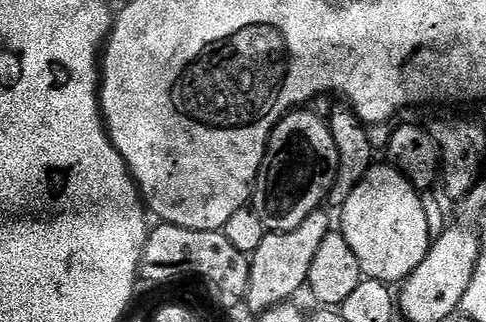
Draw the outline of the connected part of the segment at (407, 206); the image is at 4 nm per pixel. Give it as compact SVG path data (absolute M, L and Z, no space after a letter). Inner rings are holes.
M396 166L370 167L360 185L343 200L345 207L341 211L340 234L345 236L347 245L361 262L361 274L366 279L374 279L380 283L400 285L406 277L415 273L419 265L427 257L431 246L431 234L429 235L429 215L425 212L425 203L420 199L418 188L410 183Z

